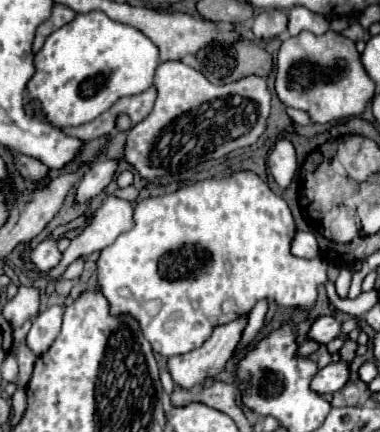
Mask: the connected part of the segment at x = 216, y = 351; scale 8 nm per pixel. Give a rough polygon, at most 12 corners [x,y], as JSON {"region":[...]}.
{"region":[[248,323],[218,325],[202,347],[168,359],[178,387],[222,371]]}

